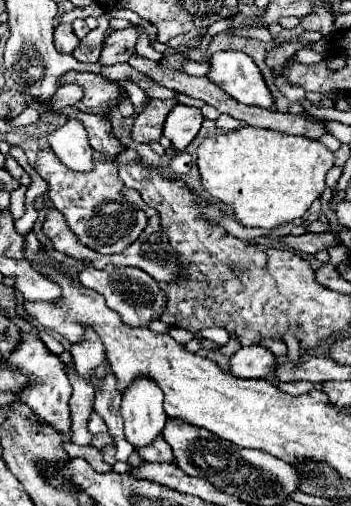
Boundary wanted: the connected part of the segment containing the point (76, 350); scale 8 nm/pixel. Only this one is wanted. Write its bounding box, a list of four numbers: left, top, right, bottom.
[71,328,107,382]

